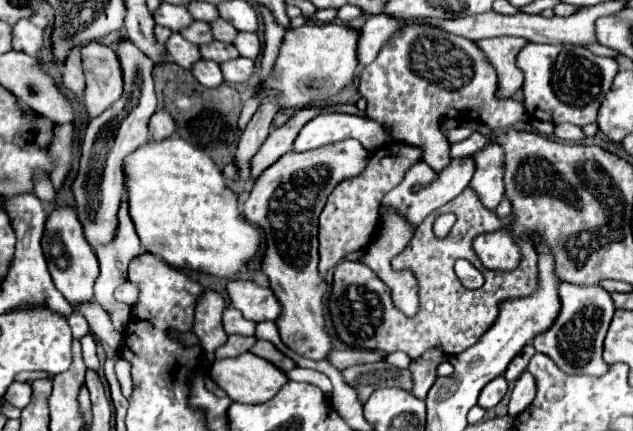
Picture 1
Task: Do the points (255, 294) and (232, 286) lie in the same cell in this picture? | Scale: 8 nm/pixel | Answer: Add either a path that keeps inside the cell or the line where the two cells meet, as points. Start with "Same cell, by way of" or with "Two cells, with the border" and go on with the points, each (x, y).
Same cell, by way of (244, 291)

